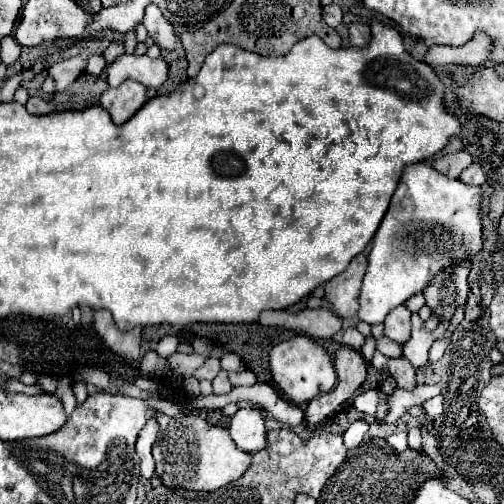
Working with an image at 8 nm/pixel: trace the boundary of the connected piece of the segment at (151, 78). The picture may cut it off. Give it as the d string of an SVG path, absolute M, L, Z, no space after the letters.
M123 54L115 62L107 64L107 82L109 86L119 86L125 78L137 80L147 88L159 88L169 76L169 64L163 56L149 58L149 56L127 56Z

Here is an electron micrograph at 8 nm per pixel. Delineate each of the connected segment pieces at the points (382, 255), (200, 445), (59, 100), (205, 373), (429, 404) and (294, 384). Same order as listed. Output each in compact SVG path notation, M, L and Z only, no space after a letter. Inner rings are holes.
M419 162L405 168L367 254L367 272L359 292L359 320L367 324L383 322L389 310L405 304L411 296L421 294L435 274L463 264L465 260L473 262L483 248L481 202L481 188L451 180L429 164ZM435 226L445 228L447 234L431 236ZM423 232L429 232L431 236L427 242L419 240L419 234Z
M155 412L153 418L159 424L159 438L153 446L153 458L157 464L155 472L169 488L213 492L235 478L241 478L247 466L251 466L251 454L235 446L229 430L213 426L201 414L189 412L179 418L171 418L163 412Z
M85 72L67 90L55 92L53 102L57 110L85 110L99 104L99 98L107 88L109 86L103 78L95 78Z
M209 358L201 368L195 370L193 376L195 376L197 380L203 380L203 378L205 378L205 380L213 380L213 378L219 374L219 370L221 370L219 360L217 360L217 358Z
M442 395L435 396L425 402L422 407L431 418L433 418L433 416L439 416L443 412L444 397Z
M293 336L271 352L271 374L275 384L281 388L281 392L295 404L307 404L321 392L329 392L337 384L337 374L333 368L333 362L325 348L321 348L317 342L313 342L309 336Z

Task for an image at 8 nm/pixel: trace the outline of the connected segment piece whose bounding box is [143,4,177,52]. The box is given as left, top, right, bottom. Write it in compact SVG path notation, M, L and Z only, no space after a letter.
M149 4L145 10L145 18L143 18L145 28L149 30L149 36L153 38L153 42L163 50L163 52L171 52L177 46L177 36L173 30L173 24L167 22L167 18L161 14L161 10L155 4Z

